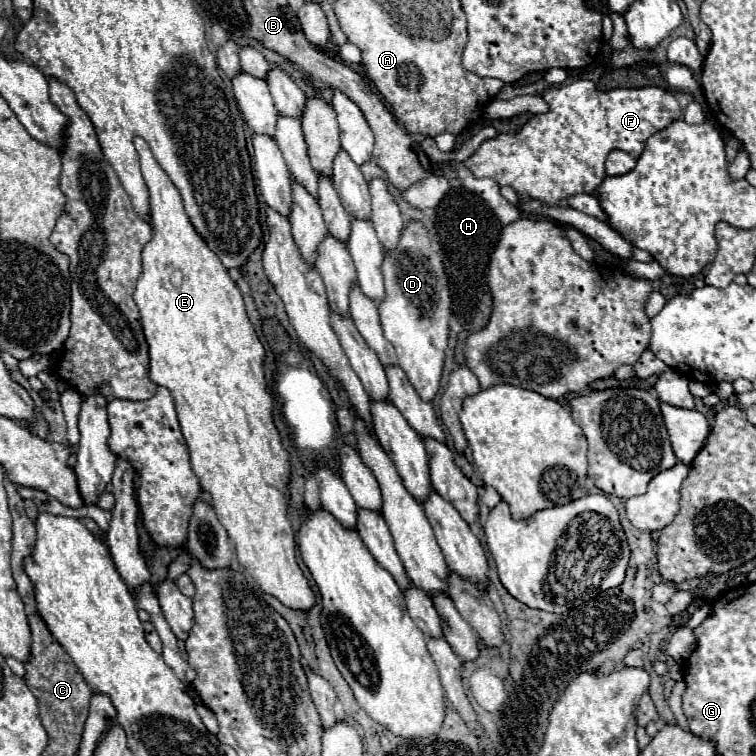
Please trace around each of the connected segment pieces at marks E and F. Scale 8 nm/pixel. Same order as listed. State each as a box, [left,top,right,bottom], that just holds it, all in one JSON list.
[[135,137,315,611],[465,81,681,205]]

